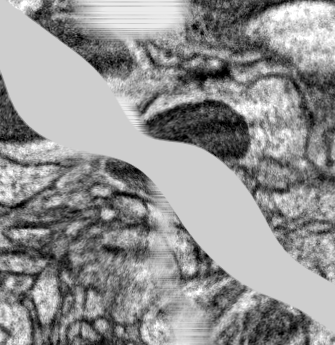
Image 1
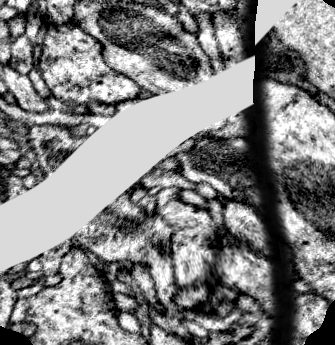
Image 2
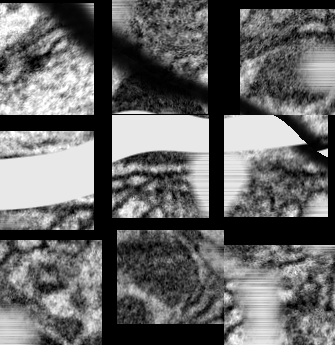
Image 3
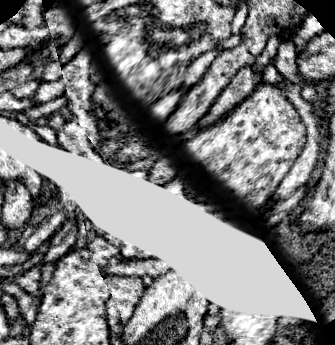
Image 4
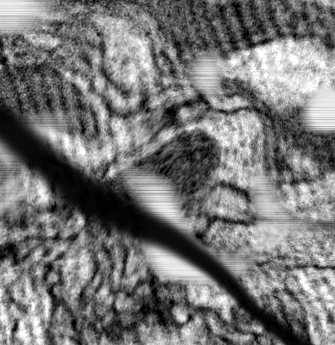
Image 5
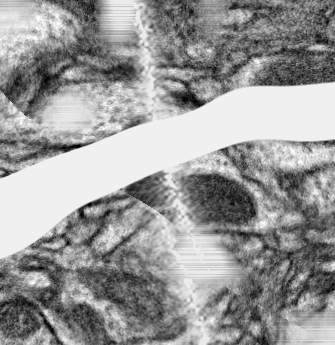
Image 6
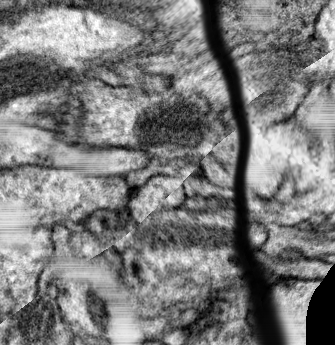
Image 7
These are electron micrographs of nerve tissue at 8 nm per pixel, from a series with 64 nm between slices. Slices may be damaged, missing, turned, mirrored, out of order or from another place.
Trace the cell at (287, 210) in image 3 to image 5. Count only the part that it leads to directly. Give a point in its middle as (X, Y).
(78, 273)

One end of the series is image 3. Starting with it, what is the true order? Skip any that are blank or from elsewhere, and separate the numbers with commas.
3, 6, 4, 1, 5, 7, 2

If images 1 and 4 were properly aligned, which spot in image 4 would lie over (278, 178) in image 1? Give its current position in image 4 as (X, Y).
(226, 103)

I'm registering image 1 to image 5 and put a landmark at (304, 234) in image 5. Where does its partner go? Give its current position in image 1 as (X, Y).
(331, 193)

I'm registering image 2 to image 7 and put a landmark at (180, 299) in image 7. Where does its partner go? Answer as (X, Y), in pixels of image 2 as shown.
(132, 288)

